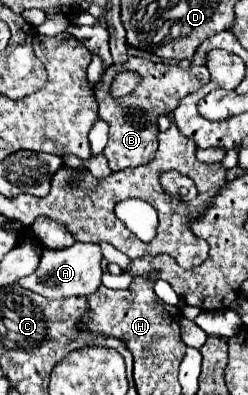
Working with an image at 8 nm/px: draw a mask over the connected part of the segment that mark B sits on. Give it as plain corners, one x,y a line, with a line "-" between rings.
129,57
123,67
143,75
143,83
139,85
139,105
131,105
129,109
125,109
119,103
121,99
113,99
109,95
109,81
113,81
113,77
117,75
119,71
117,65
107,67
101,79
93,85
99,103
99,117
109,125
109,143
103,149
103,153
109,159
111,171
121,171
139,163
149,163
157,151
157,135
159,135
157,119
165,113
173,113
187,93
197,91
209,83
209,71
205,65
201,67
191,65
189,69
181,69
179,65
165,65
165,63
153,63
143,57

